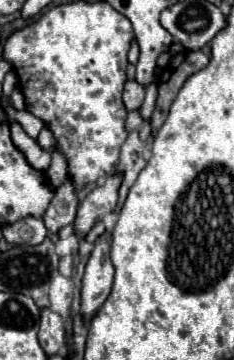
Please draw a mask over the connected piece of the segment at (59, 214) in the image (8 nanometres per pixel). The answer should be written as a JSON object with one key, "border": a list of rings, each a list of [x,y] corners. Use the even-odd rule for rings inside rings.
{"border":[[[67,179],[57,191],[55,191],[55,197],[43,217],[45,221],[45,227],[51,231],[51,233],[57,233],[61,227],[65,225],[71,225],[73,219],[75,219],[75,213],[77,213],[77,207],[79,207],[79,199],[77,199],[77,193],[75,193],[75,185],[71,179]]]}

